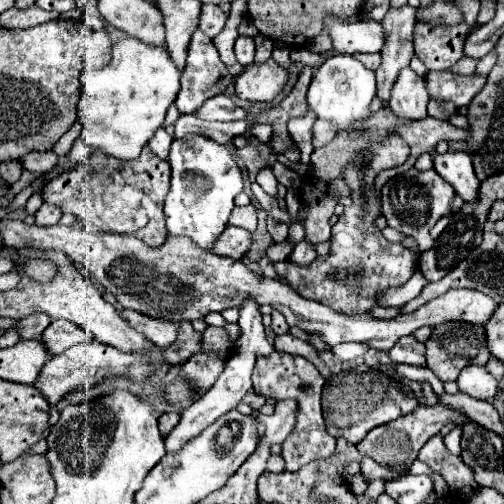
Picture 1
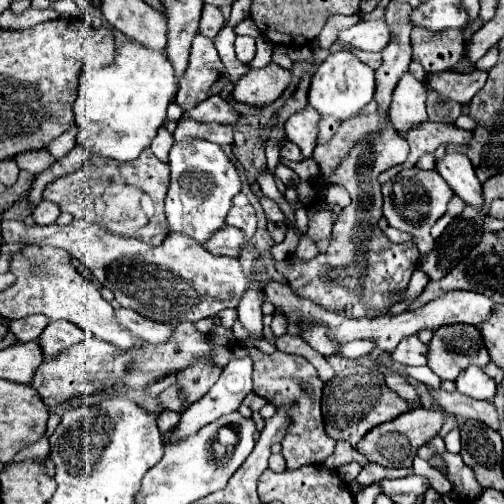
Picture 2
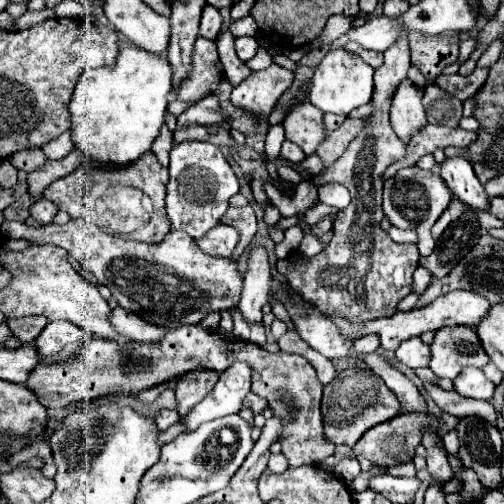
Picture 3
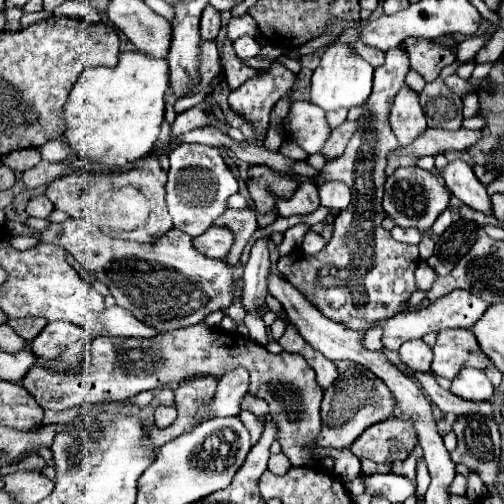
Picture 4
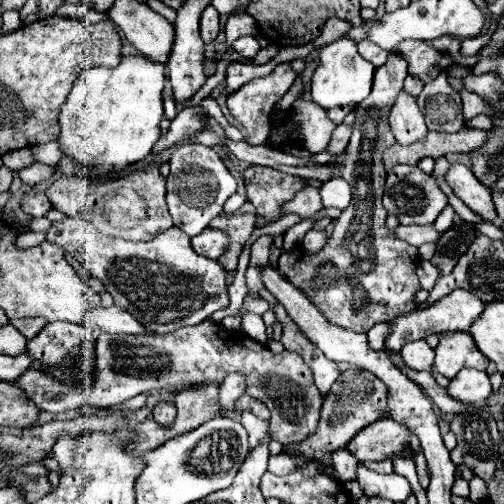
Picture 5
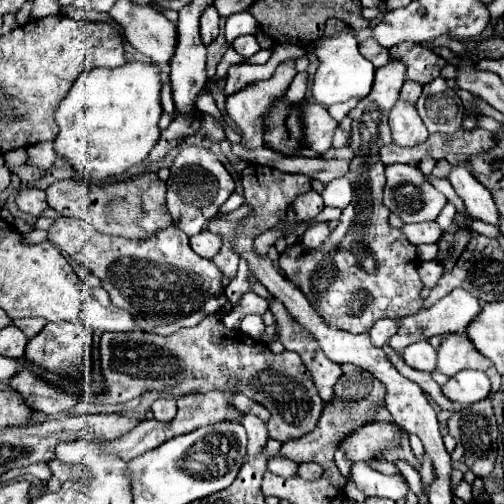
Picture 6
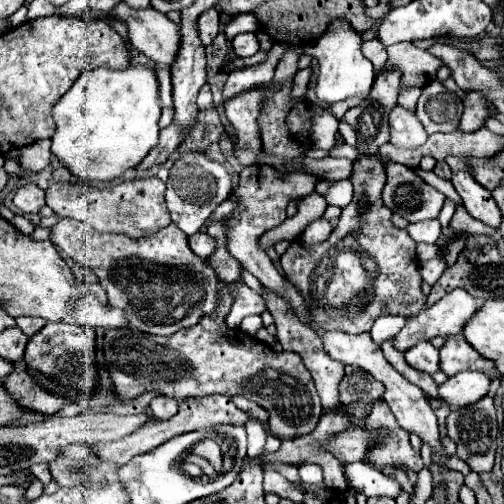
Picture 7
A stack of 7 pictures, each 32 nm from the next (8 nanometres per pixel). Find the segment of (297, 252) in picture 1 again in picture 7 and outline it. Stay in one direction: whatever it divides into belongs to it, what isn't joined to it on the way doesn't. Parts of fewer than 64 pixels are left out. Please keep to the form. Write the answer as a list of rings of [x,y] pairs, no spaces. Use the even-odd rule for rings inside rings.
[[[316,220],[312,222],[304,232],[302,232],[302,242],[304,244],[320,244],[332,234],[332,226],[328,220]]]

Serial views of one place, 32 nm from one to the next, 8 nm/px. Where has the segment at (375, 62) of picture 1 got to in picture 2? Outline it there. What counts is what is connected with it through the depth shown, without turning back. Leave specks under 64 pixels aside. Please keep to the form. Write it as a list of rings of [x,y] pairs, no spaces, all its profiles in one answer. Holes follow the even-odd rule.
[[[354,50],[354,54],[364,62],[364,64],[368,64],[370,68],[378,68],[380,64],[382,64],[382,54],[378,54],[378,52],[364,52],[364,50]]]

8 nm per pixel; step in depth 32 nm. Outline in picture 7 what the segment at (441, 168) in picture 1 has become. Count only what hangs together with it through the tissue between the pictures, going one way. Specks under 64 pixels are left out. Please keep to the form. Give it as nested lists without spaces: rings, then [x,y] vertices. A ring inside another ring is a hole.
[[[454,172],[452,184],[454,184],[456,192],[460,194],[462,206],[468,210],[470,216],[478,218],[480,222],[484,222],[486,226],[492,226],[492,228],[500,226],[502,214],[500,214],[494,198],[490,196],[490,192],[486,188],[480,188],[480,184],[476,184],[476,180],[472,180],[472,176],[468,176],[468,172]]]

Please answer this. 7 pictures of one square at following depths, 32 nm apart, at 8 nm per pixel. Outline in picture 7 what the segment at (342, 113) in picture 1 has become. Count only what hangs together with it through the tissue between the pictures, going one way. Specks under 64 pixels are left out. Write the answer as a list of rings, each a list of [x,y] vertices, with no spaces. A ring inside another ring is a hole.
[[[336,18],[314,44],[308,44],[304,48],[306,54],[314,56],[320,62],[320,76],[316,86],[316,94],[320,100],[334,104],[348,98],[350,94],[364,94],[372,88],[376,70],[360,48],[362,48],[362,34],[354,30],[352,24],[344,18],[342,20]]]

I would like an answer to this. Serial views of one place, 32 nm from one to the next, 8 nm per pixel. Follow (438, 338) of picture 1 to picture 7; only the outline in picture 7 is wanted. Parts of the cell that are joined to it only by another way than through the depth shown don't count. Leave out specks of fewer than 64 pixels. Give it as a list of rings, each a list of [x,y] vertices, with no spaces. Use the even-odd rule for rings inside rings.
[[[450,336],[440,348],[440,370],[446,376],[454,376],[460,370],[480,370],[490,372],[494,368],[492,360],[480,356],[462,336]]]

